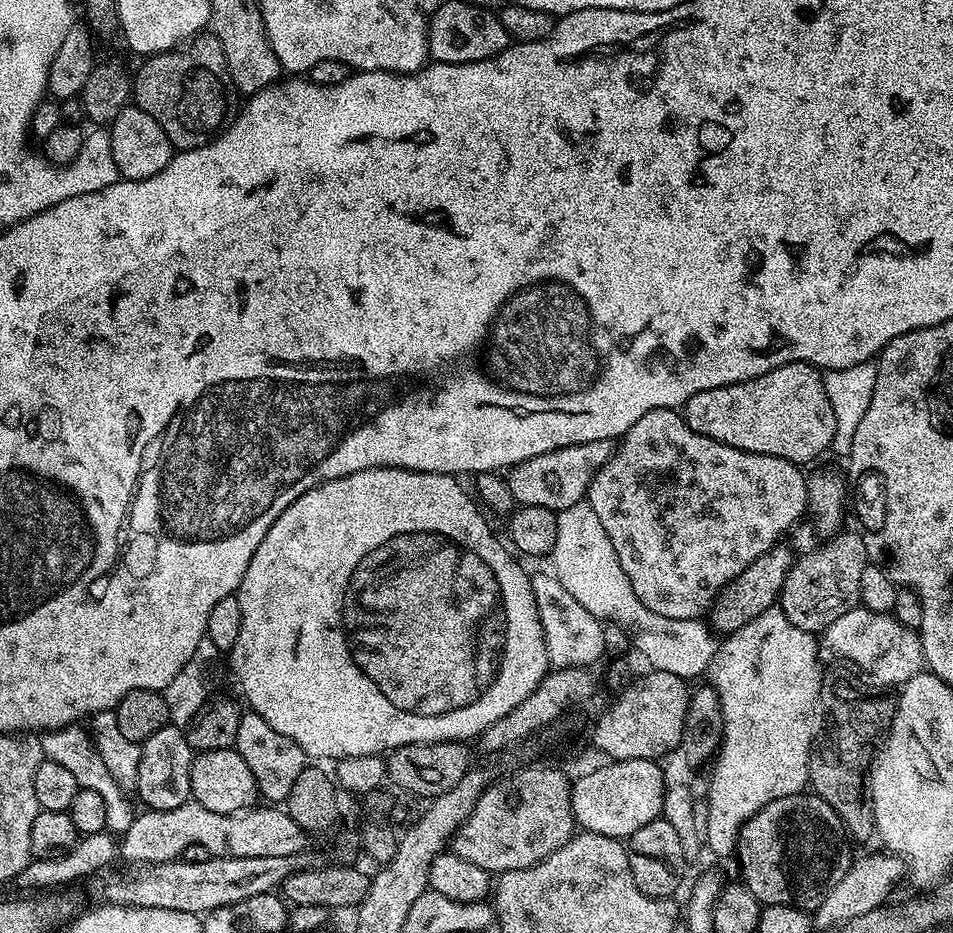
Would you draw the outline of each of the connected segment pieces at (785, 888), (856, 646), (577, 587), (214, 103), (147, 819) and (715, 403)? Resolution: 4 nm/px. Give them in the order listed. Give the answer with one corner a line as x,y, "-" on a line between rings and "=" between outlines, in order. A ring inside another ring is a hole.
803,791
778,798
755,812
740,828
734,856
735,859
740,859
744,887
750,890
750,894
754,894
761,905
789,904
812,914
818,906
822,906
822,902
826,902
826,894
830,894
830,890
834,890
834,886
838,886
838,882
842,882
842,878
850,870
854,853
848,843
850,837
838,814
834,814
834,810
821,796
=
863,606
846,610
842,618
830,622
830,626
822,633
822,644
838,659
849,660
854,667
869,672
880,684
902,686
925,667
920,638
913,629
902,626
896,621
895,615
871,612
=
587,502
562,510
556,521
558,538
550,553
555,576
581,606
594,614
594,618
625,628
632,635
633,646
648,659
649,669
687,677
699,652
701,669
706,670
712,665
718,647
713,629
705,626
699,640
696,637
697,621
662,618
662,614
654,614
654,610
645,606
642,598
634,594
634,586
630,586
630,578
626,578
626,570
622,570
622,562
618,562
618,554
614,554
614,546
610,546
610,538
606,538
598,514
594,514
=
201,34
171,52
149,56
141,64
132,80
131,99
166,130
173,149
185,152
206,146
235,120
238,93
216,36
=
195,802
183,804
174,810
141,811
141,816
140,813
133,815
132,824
123,837
122,856
134,860
130,862
161,864
183,857
186,846
195,844
213,850
234,850
238,858
278,858
299,852
305,847
306,832
283,807
260,807
235,812
233,816
214,814
214,810
206,810
206,806
=
810,364
778,366
753,380
702,390
685,402
682,415
690,430
706,438
714,438
714,442
722,442
743,452
786,458
792,464
801,466
824,451
827,453
834,438
834,409
830,407
830,398
826,398
824,378

